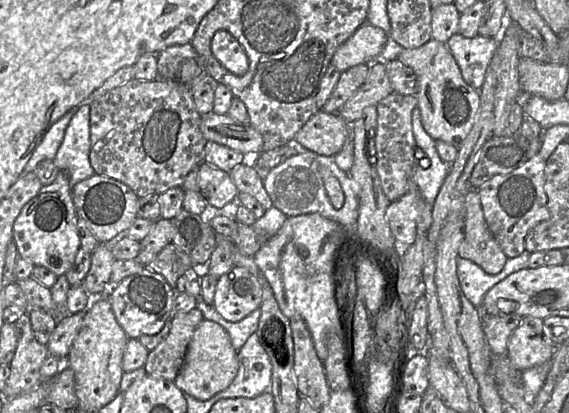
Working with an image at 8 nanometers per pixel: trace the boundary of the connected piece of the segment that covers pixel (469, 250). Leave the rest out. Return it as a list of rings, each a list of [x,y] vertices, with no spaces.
[[[469,190],[464,198],[464,218],[464,238],[458,256],[474,262],[490,275],[498,274],[508,258],[488,229],[477,190]]]

